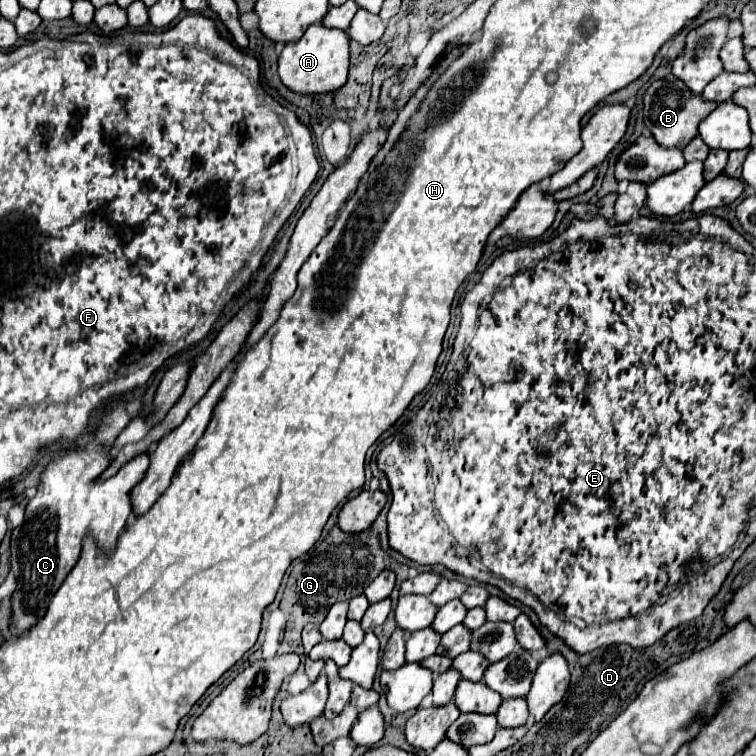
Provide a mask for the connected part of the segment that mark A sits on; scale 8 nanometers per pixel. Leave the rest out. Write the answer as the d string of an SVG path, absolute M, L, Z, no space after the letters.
M321 23L309 25L299 41L287 43L279 55L279 77L283 85L297 93L337 91L349 75L349 37L341 29L329 29Z

